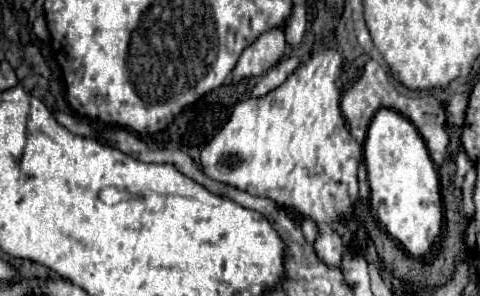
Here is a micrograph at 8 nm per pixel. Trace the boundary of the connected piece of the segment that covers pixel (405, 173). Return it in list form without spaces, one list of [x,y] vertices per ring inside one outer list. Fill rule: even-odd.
[[[381,108],[369,126],[363,156],[371,186],[371,206],[379,206],[379,222],[383,222],[389,236],[401,242],[411,256],[427,254],[433,246],[433,240],[441,232],[443,210],[439,176],[421,134],[403,114],[391,108]]]

